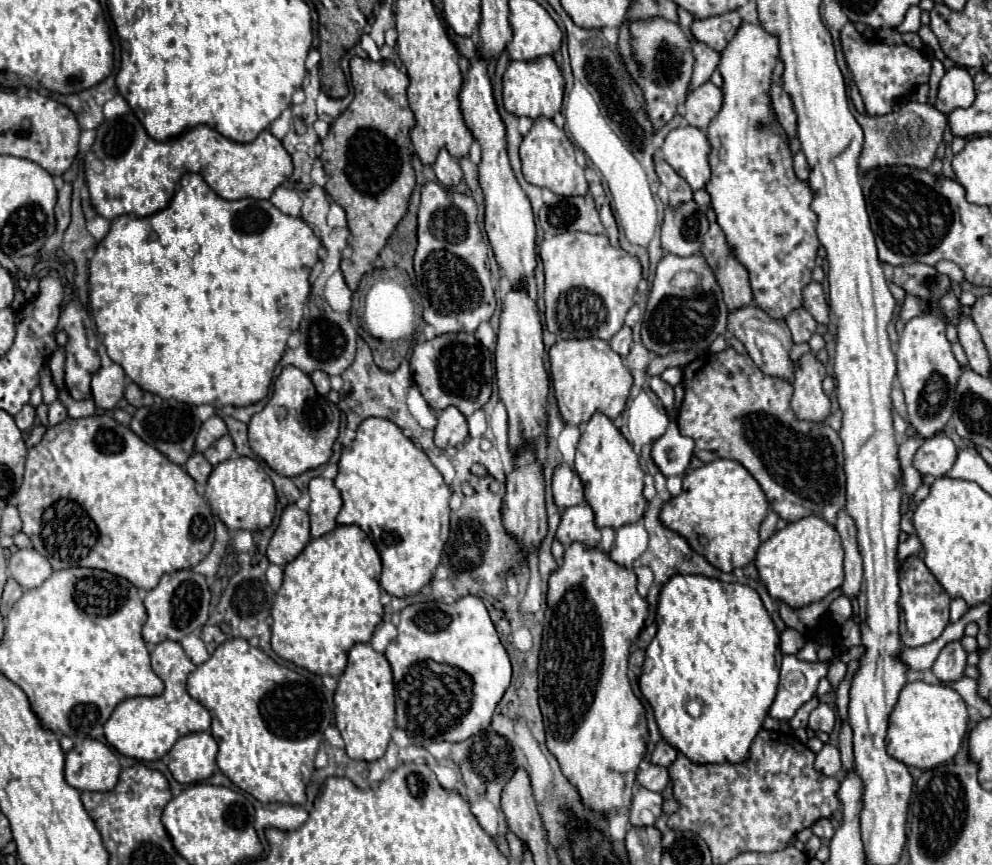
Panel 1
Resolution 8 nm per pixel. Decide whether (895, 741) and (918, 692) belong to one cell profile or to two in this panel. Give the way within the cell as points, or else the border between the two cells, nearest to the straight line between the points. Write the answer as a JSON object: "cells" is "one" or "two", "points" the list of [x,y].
{"cells":"one","points":[[907,716]]}

